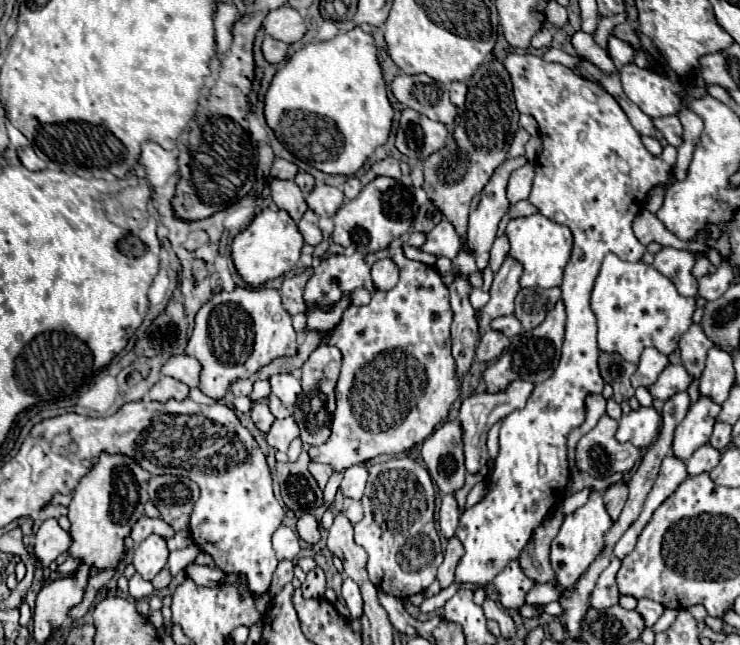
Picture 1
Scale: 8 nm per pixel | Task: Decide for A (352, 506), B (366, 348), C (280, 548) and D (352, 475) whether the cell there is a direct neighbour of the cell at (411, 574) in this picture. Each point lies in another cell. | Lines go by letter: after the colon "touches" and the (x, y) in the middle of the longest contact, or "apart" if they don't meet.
A: touches (363, 512)
B: touches (398, 455)
C: apart
D: touches (366, 482)

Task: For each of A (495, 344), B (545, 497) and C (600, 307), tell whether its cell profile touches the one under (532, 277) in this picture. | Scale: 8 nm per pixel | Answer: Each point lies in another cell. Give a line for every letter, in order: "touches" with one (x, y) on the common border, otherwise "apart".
A: apart
B: touches (572, 240)
C: apart

